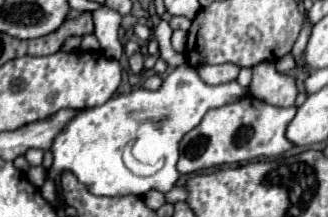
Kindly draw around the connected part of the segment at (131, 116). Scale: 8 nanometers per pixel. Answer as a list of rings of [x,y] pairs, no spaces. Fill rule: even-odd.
[[[181,64],[163,80],[163,86],[155,92],[145,88],[135,88],[129,94],[119,94],[111,98],[103,106],[81,110],[67,124],[67,128],[55,138],[51,146],[55,156],[51,174],[57,176],[61,172],[73,172],[79,178],[79,182],[83,182],[97,196],[127,196],[127,194],[143,196],[151,190],[167,194],[179,180],[179,172],[175,164],[179,158],[177,148],[181,138],[201,122],[207,110],[223,106],[227,102],[235,102],[247,94],[249,90],[241,88],[237,82],[209,86],[197,76],[195,68],[191,68],[189,64]]]

